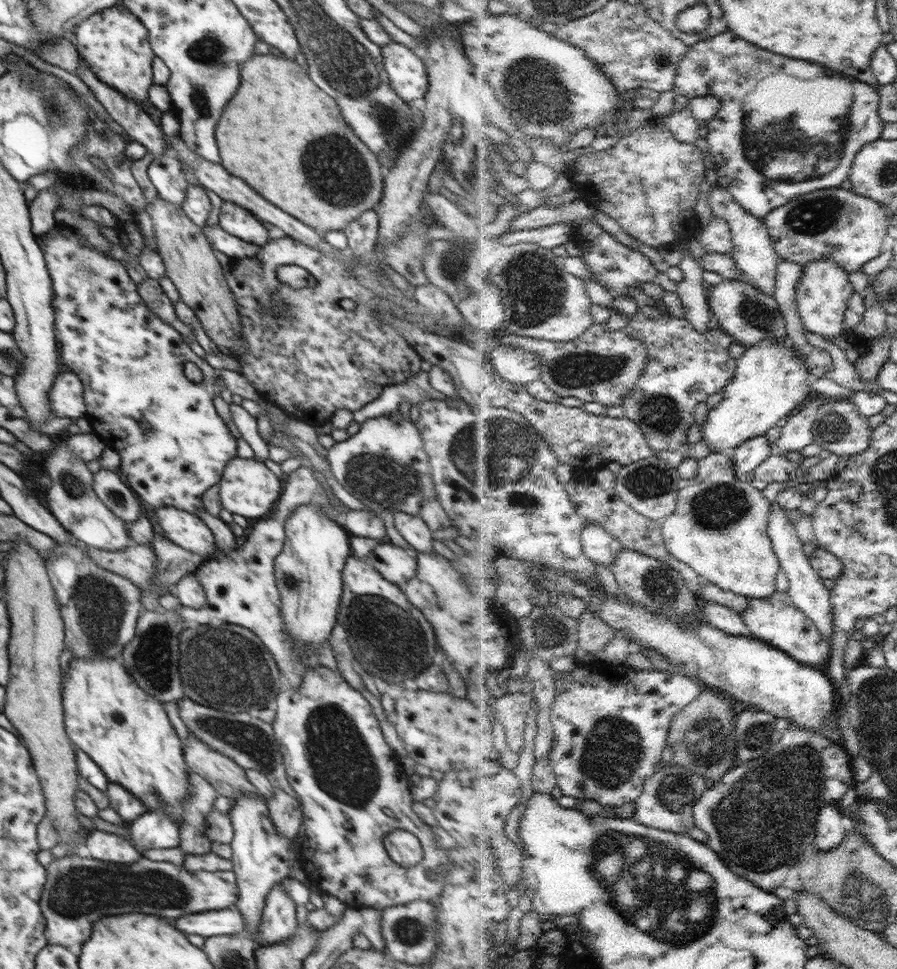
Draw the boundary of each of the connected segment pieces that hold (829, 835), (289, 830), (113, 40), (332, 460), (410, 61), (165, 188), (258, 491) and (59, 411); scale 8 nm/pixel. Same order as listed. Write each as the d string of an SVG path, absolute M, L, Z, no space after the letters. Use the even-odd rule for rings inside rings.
M836 802L827 804L819 816L815 848L830 851L840 847L846 840L849 827L845 810Z
M275 788L274 796L267 801L269 817L278 832L288 840L294 840L302 833L303 810L298 800L284 790Z
M119 1L89 16L75 27L74 33L79 56L100 82L118 90L136 104L148 100L149 90L154 85L152 59L155 54L149 43L147 28L124 3Z
M398 410L377 418L368 419L361 424L356 434L350 435L344 441L335 441L335 445L328 449L327 461L336 480L354 498L358 498L366 508L370 508L378 514L404 512L416 516L424 502L437 498L428 454L426 454L420 431L411 419L405 418Z
M391 41L381 47L390 87L407 104L428 93L428 74L422 58L403 44Z
M170 153L156 158L147 168L152 184L156 187L159 198L182 206L186 198L188 181L182 172L180 162Z
M238 456L227 462L218 484L220 485L219 495L223 508L231 512L232 515L246 518L264 519L269 516L282 491L280 478L272 473L264 465L264 462Z
M72 371L58 374L47 397L54 416L73 419L85 416L83 384Z

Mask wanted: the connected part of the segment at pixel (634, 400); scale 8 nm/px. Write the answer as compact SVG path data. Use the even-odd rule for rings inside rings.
M640 312L634 316L634 322L628 330L648 343L651 361L637 389L623 404L626 416L644 429L656 454L664 449L680 451L688 442L688 432L694 424L694 412L698 404L708 402L712 394L723 393L735 380L739 361L730 356L730 346L737 341L723 328L703 332L686 317L678 318L670 314L669 317L652 319Z

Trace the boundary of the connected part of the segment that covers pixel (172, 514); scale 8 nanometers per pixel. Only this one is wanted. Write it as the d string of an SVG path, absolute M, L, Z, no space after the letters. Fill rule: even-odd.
M161 506L154 511L158 524L174 544L205 559L218 551L213 532L198 515L172 506Z

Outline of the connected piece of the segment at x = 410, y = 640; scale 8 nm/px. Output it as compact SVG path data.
M350 556L346 559L342 570L342 597L337 620L348 635L348 644L354 654L354 658L362 664L362 668L380 678L380 681L406 682L409 686L415 678L426 670L432 662L439 660L436 652L436 640L434 630L430 622L424 618L420 609L408 602L408 598L400 586L388 582L382 578L376 570L366 561Z

